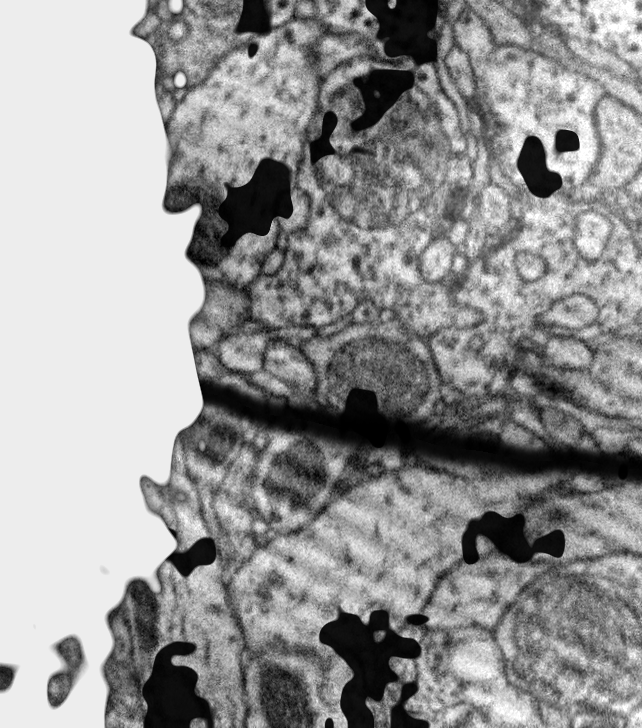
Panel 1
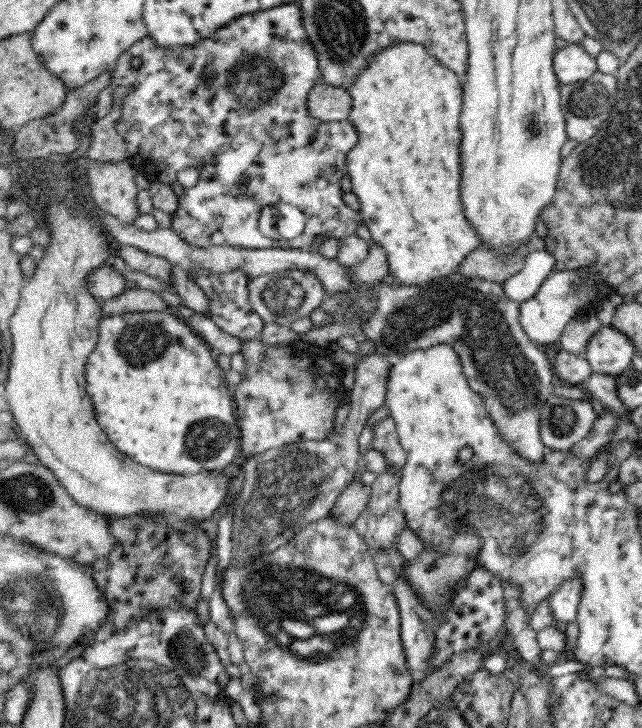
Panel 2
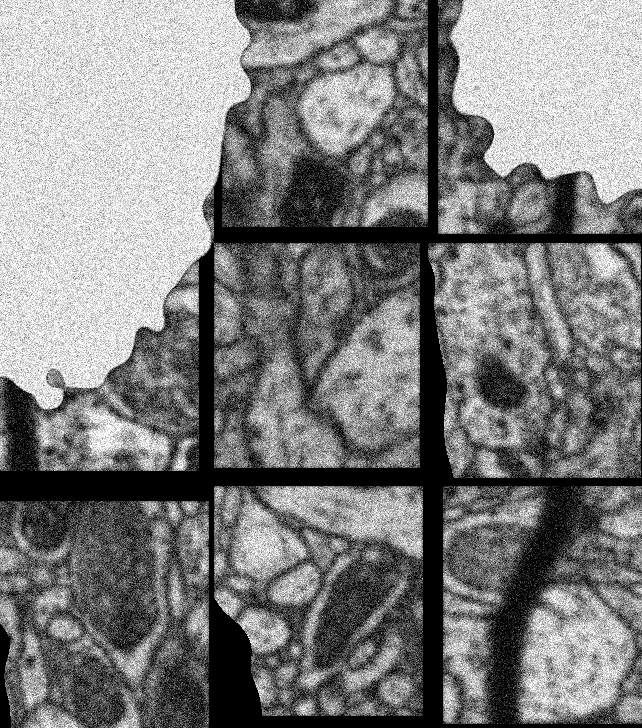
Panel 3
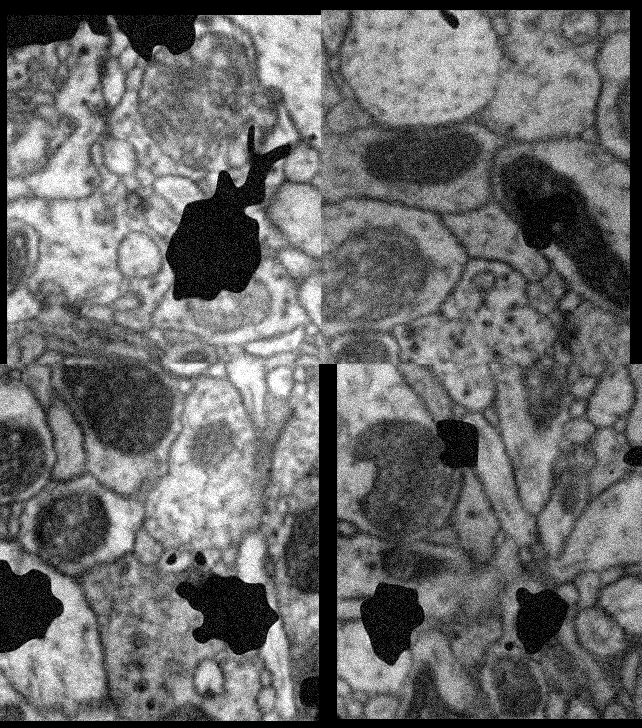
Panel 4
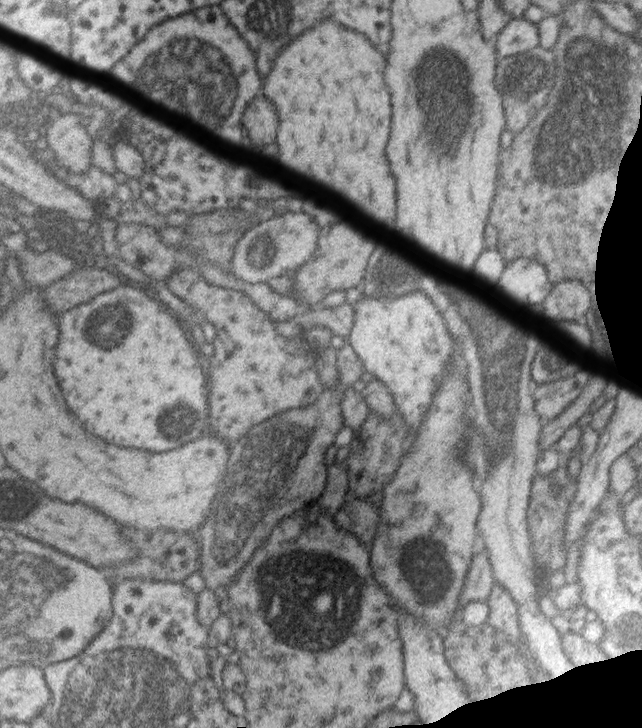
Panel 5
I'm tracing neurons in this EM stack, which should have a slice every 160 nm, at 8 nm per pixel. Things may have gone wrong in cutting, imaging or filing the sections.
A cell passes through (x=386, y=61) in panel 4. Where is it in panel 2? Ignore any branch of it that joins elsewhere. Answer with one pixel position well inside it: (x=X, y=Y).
(x=161, y=400)

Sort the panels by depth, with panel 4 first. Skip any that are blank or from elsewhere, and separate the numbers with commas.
4, 3, 1, 5, 2

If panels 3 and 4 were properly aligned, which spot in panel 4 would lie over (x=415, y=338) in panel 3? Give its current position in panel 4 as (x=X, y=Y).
(x=625, y=201)

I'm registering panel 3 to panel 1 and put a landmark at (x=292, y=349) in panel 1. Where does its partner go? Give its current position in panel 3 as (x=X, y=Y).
(x=396, y=44)

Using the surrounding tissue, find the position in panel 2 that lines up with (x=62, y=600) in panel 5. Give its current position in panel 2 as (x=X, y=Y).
(x=74, y=607)

